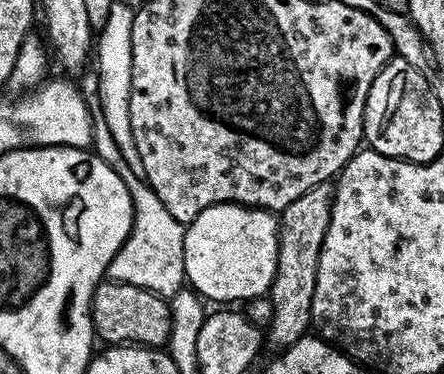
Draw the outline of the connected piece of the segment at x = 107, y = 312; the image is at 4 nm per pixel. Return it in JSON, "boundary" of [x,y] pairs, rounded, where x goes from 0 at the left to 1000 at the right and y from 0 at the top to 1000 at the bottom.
{"boundary":[[[248,746],[225,751],[205,802],[205,861],[216,904],[243,925],[329,922],[367,928],[383,906],[385,821],[356,783],[318,765],[275,762]]]}

